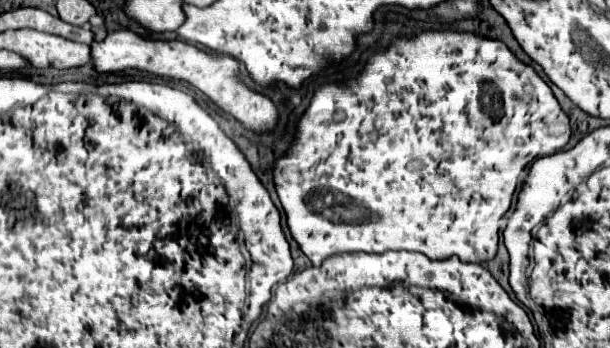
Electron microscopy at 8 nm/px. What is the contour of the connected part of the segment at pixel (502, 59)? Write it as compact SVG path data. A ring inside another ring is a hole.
M421 30L421 32L415 32L413 36L397 34L397 36L393 38L391 46L387 46L385 50L379 50L379 52L373 52L373 54L371 54L371 60L367 62L367 66L363 68L363 72L357 74L355 78L351 78L351 80L343 80L343 82L329 82L329 84L323 84L323 86L319 86L319 88L315 90L311 106L309 106L309 108L299 116L299 120L297 120L297 132L295 132L295 136L293 136L291 148L289 148L283 156L279 156L279 158L275 160L275 164L273 164L273 182L275 182L277 196L279 196L281 204L283 204L283 210L285 210L285 214L287 214L287 224L289 224L291 236L295 238L295 242L299 244L299 248L303 250L303 254L313 262L313 266L321 266L321 262L323 262L325 258L335 256L335 254L345 254L345 252L347 252L347 254L349 254L349 252L375 252L375 254L379 254L379 252L387 252L387 250L409 250L409 252L421 252L421 254L425 254L425 256L431 258L431 260L445 260L445 258L457 256L461 262L477 262L477 264L481 264L481 262L489 262L489 260L493 260L495 254L497 254L497 242L499 242L501 218L503 218L503 216L509 212L509 208L511 208L513 192L517 190L517 182L519 182L519 176L521 176L521 172L525 170L525 166L527 166L529 162L541 158L541 156L547 156L547 154L553 154L553 152L565 148L567 142L569 142L569 138L571 138L569 116L561 110L561 106L559 106L559 102L555 100L551 88L549 88L549 86L539 78L539 74L537 74L531 66L523 64L515 54L511 54L511 50L507 48L505 42L499 42L499 40L493 40L493 38L483 38L481 34L457 32L457 30L443 30L443 32L441 32L441 30ZM343 196L351 198L351 202L355 202L355 204L363 204L365 212L343 212Z

